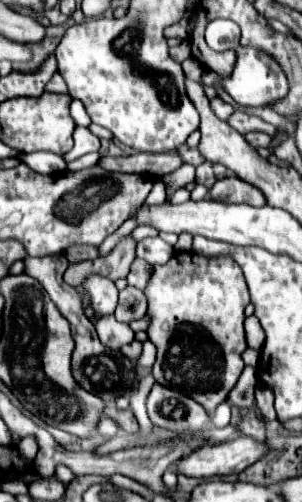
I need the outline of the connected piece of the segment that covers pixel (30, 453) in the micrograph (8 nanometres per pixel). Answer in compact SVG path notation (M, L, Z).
M24 438L24 440L20 440L16 448L18 448L18 452L20 452L20 456L22 456L24 460L28 460L30 464L34 462L34 458L36 458L36 450L38 450L38 448L36 448L36 442L34 442L32 438Z

